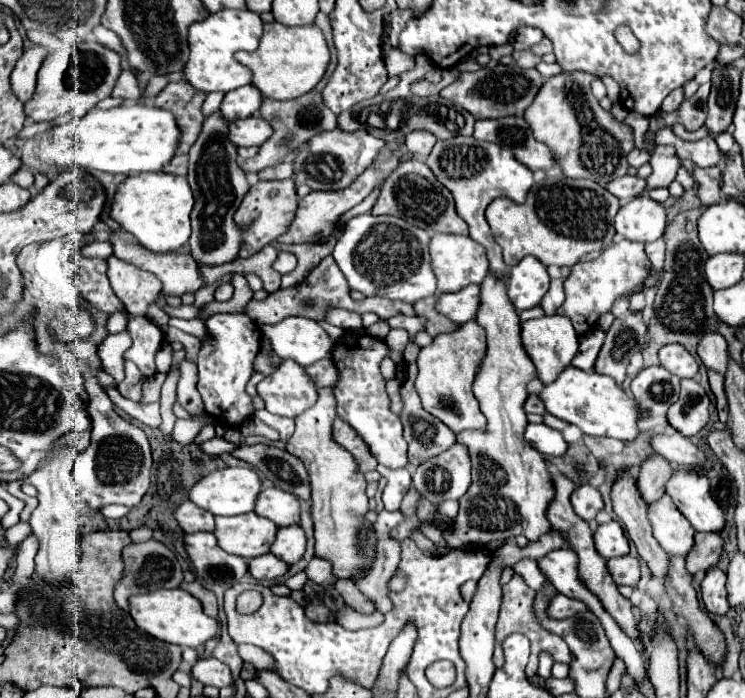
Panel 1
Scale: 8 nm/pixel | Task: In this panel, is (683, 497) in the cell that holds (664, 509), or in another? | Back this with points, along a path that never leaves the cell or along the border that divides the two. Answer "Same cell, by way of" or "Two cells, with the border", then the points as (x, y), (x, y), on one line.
Two cells, with the border (665, 494), (672, 498), (678, 511), (682, 512), (682, 515), (686, 517), (690, 525), (694, 527), (695, 532)

